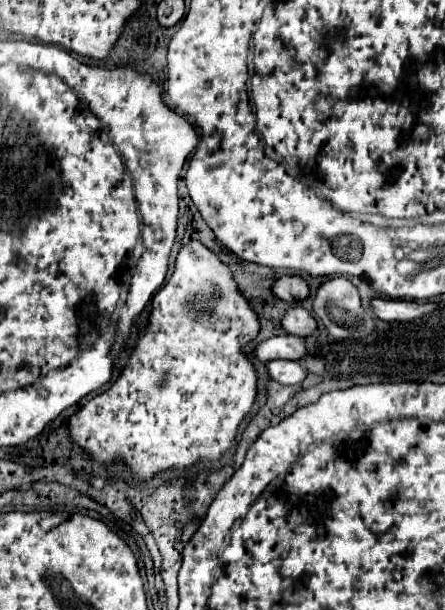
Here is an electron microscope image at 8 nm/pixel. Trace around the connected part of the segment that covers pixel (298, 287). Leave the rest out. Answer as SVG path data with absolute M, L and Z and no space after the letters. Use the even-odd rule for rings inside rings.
M283 275L279 277L273 287L271 287L273 295L291 303L291 301L301 301L309 295L309 287L307 287L307 281L299 275Z

